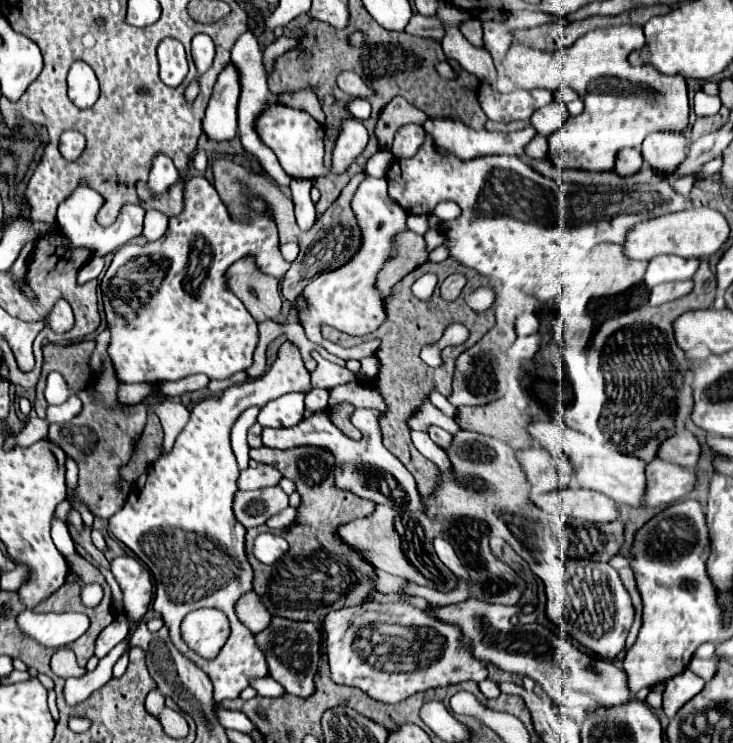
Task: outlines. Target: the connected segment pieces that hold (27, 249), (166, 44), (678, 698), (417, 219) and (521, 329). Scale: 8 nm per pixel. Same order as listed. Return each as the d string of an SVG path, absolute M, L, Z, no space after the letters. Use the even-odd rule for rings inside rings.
M35 239L33 241L27 241L25 245L23 245L23 249L21 249L21 253L19 253L19 257L17 257L17 261L13 263L13 267L11 267L11 275L13 275L13 281L17 283L17 287L19 287L19 291L29 299L29 301L35 301L37 297L35 297L35 293L31 291L31 287L25 283L25 273L27 273L27 263L29 263L29 257L31 257L31 253L33 253L33 249L35 249Z
M163 39L157 47L159 59L159 77L165 85L177 87L187 75L185 49L177 39Z
M685 669L683 673L668 679L665 685L663 707L667 717L671 719L689 699L693 699L705 687L705 681L701 677L697 677L693 671Z
M409 215L409 229L419 235L425 235L429 231L427 215Z
M523 315L519 317L519 321L515 323L515 329L517 329L517 335L523 337L523 335L533 335L539 331L539 319L535 315Z

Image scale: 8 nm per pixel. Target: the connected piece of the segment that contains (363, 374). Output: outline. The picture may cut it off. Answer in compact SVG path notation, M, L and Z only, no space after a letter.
M375 355L361 359L361 371L357 373L357 381L371 379L377 373L377 367L379 367L379 359Z

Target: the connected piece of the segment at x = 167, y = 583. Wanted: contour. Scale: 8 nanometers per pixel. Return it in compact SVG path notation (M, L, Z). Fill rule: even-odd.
M285 343L279 349L277 361L265 375L233 385L223 391L221 397L199 401L191 409L189 423L179 433L173 449L149 465L151 471L135 481L125 507L109 519L111 533L125 543L155 577L157 595L153 599L153 609L169 629L171 643L209 675L217 703L223 699L237 699L253 679L269 675L265 655L255 647L255 635L235 615L235 603L253 589L253 567L245 553L247 531L233 513L233 499L239 491L239 467L229 443L229 433L245 409L253 405L263 407L285 393L307 393L309 389L311 377L303 367L297 347ZM197 607L221 609L231 621L231 637L221 649L221 655L213 661L197 657L181 639L179 625L183 617Z

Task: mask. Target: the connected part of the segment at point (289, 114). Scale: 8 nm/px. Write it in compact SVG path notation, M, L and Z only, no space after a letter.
M271 105L269 109L263 111L259 119L259 133L261 139L275 151L281 167L291 177L315 179L317 175L327 173L327 169L323 167L323 129L305 111L287 105Z

